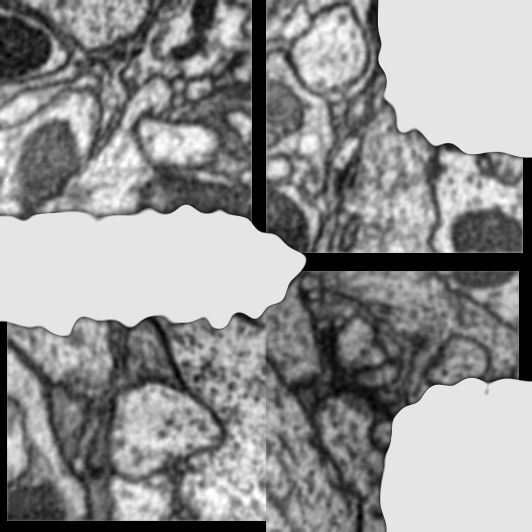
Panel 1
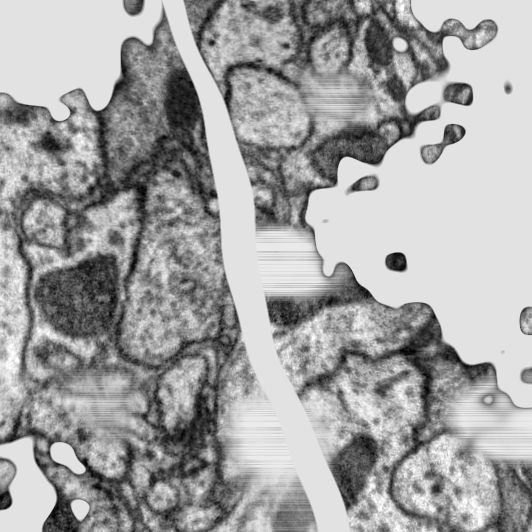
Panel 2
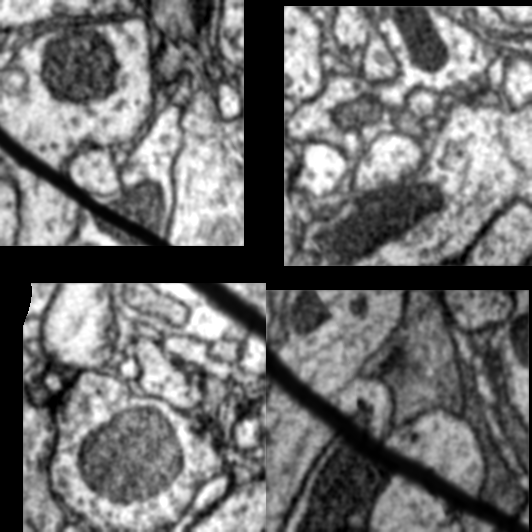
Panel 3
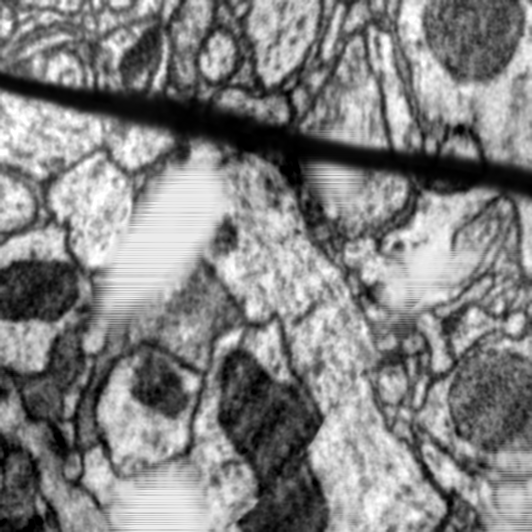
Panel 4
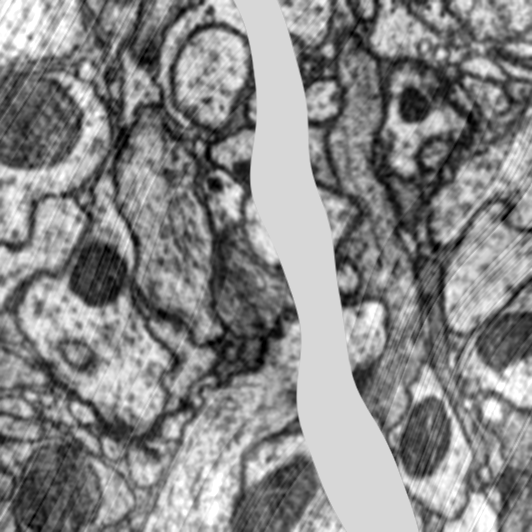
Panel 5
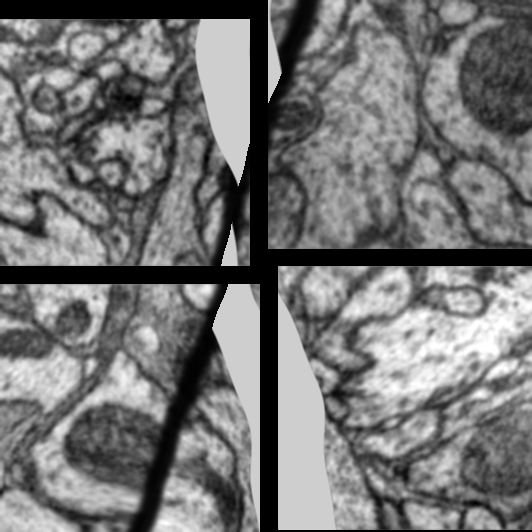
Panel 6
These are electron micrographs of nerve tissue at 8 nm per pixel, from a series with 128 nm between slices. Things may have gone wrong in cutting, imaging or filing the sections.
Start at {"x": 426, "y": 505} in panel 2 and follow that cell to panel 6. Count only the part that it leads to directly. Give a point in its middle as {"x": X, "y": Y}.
{"x": 99, "y": 463}

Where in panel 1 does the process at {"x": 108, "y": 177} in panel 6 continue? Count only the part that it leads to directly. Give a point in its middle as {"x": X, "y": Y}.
{"x": 196, "y": 89}

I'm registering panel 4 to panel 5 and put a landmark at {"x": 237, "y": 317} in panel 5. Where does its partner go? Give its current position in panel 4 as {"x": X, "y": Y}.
{"x": 313, "y": 205}

